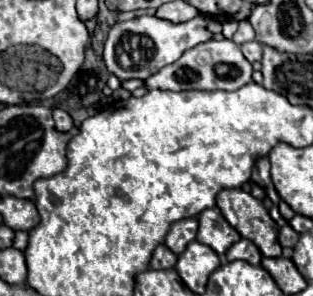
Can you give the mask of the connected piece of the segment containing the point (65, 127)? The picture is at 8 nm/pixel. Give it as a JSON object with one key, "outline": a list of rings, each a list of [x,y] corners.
{"outline":[[[53,109],[53,119],[55,119],[55,129],[61,131],[61,133],[67,133],[73,129],[73,121],[69,117],[67,111],[63,109]]]}

